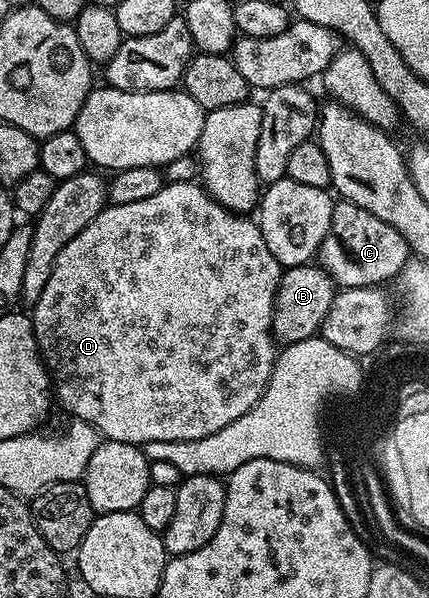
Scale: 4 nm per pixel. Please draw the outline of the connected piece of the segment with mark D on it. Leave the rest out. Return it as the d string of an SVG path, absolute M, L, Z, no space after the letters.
M196 180L162 184L159 195L151 195L151 199L142 199L140 203L106 204L104 211L95 215L95 219L91 219L91 223L87 223L87 227L83 227L83 231L79 231L79 235L75 235L75 239L71 239L71 243L67 243L63 247L63 251L59 251L59 259L55 259L51 279L47 279L47 287L43 287L43 295L39 295L39 299L31 309L33 334L37 340L37 347L41 351L41 360L44 361L45 368L49 370L56 400L57 397L61 400L61 405L70 413L68 415L70 418L91 423L91 427L95 427L102 438L138 447L144 447L147 443L155 443L156 441L203 439L207 435L215 435L215 431L223 431L223 427L227 427L227 423L235 423L235 419L247 415L247 411L251 411L255 407L255 403L259 403L259 399L273 374L273 365L277 361L279 352L278 346L273 340L273 304L275 303L277 288L281 282L282 272L283 267L277 262L275 255L271 255L271 250L267 248L267 239L263 239L263 231L257 225L256 220L252 216L232 213L230 209L224 209L206 191L204 184L198 183Z

